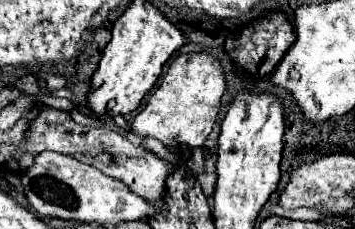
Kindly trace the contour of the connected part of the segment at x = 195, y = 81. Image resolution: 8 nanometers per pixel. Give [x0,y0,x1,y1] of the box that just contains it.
[131,53,225,151]

